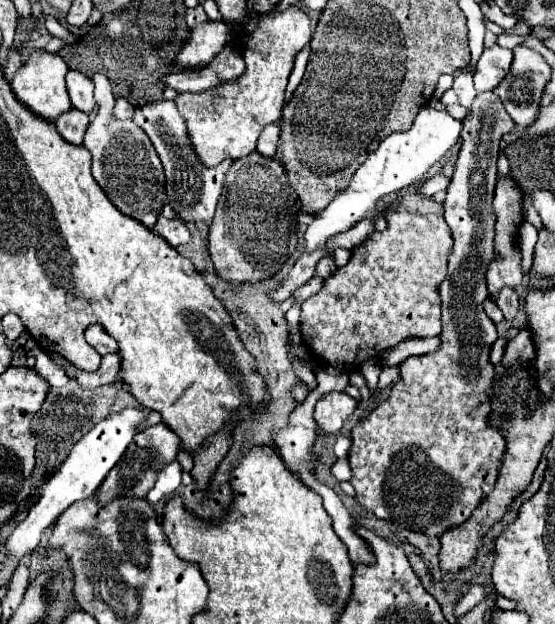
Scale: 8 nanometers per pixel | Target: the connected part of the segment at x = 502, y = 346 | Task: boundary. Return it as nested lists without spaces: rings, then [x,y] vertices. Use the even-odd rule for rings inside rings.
[[[512,326],[504,336],[500,336],[500,338],[494,342],[492,352],[490,352],[490,360],[492,360],[492,362],[502,362],[502,356],[504,356],[504,350],[506,350],[508,342],[510,342],[518,332],[520,332],[520,328],[518,328],[518,326]]]

